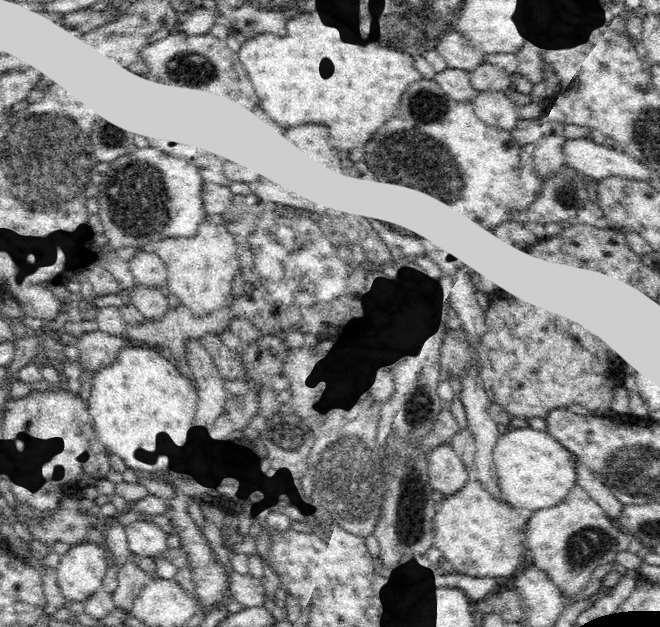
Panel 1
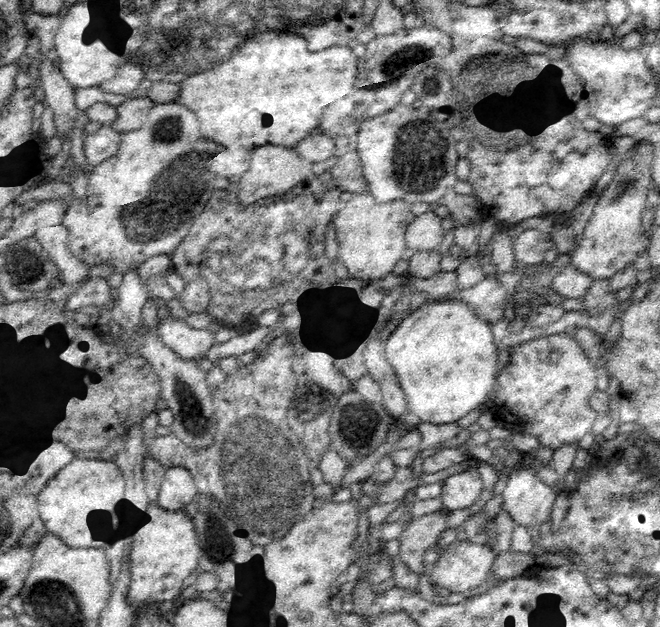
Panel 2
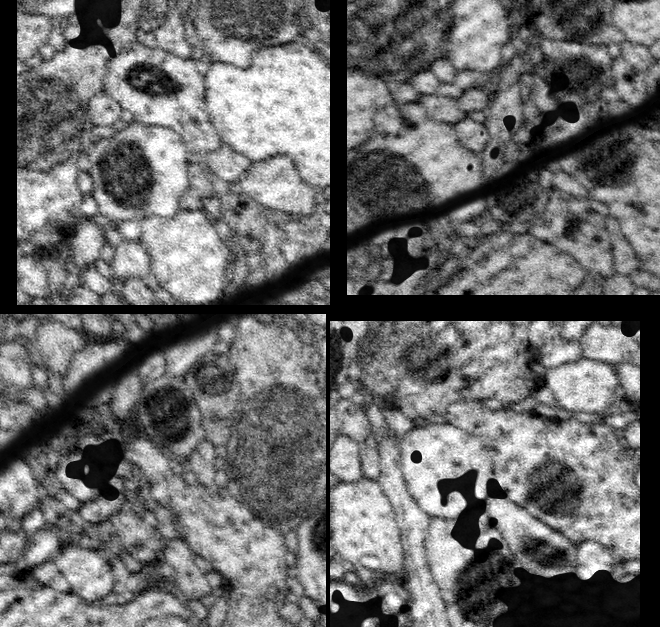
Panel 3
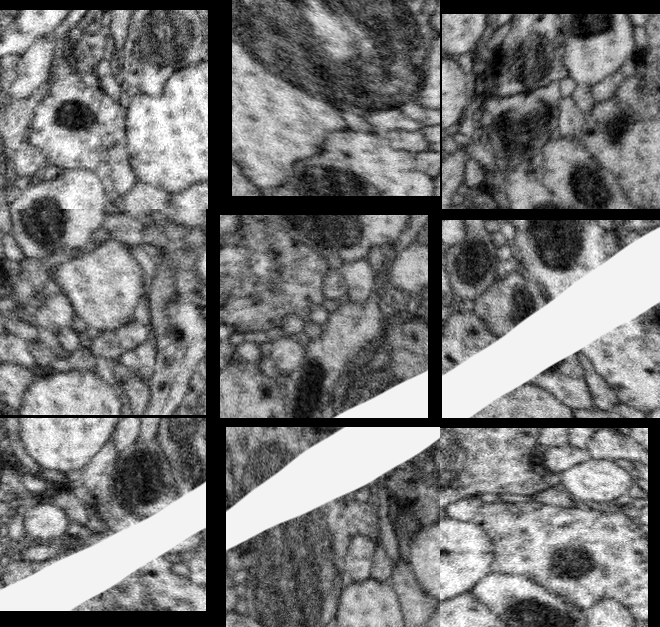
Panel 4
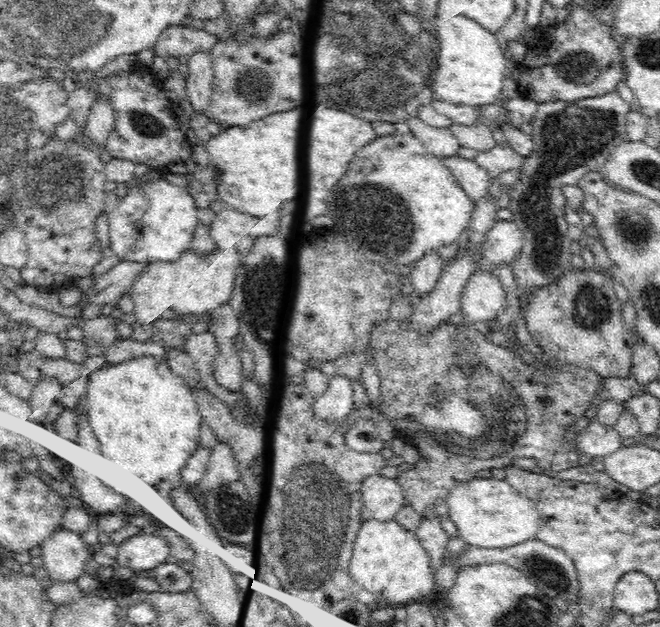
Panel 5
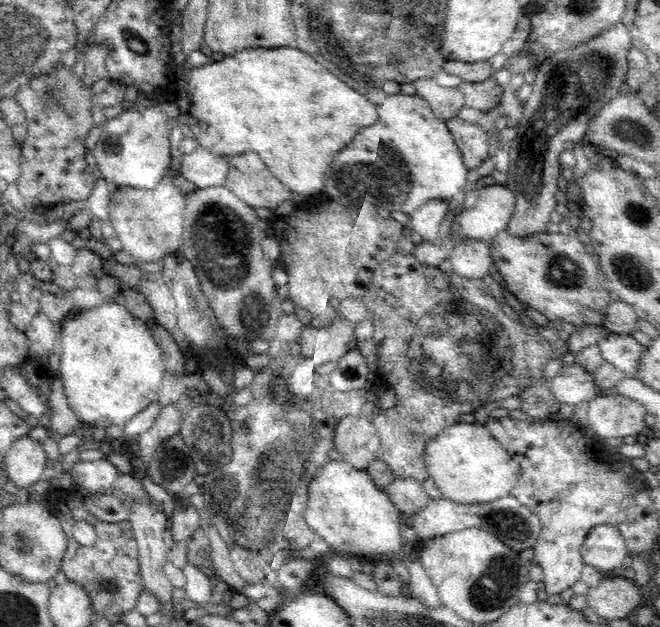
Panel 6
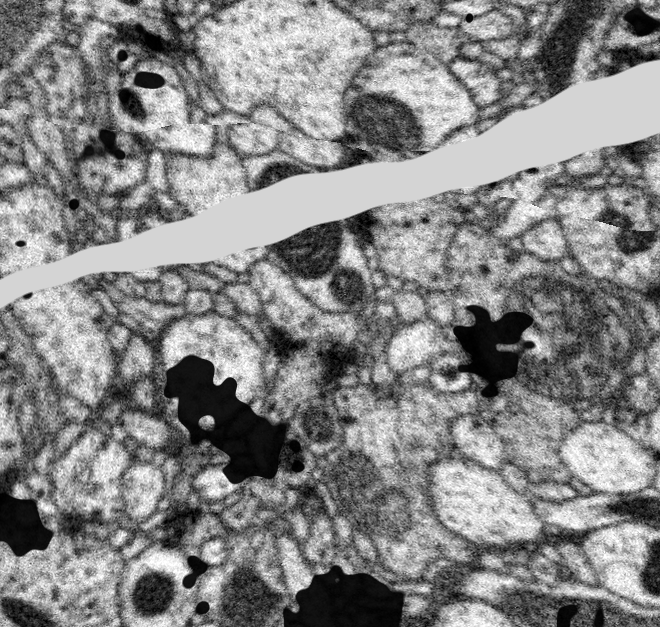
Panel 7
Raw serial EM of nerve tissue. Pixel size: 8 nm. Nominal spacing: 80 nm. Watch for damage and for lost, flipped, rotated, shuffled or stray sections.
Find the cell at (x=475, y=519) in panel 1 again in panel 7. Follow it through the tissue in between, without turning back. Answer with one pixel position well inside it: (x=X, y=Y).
(x=473, y=501)

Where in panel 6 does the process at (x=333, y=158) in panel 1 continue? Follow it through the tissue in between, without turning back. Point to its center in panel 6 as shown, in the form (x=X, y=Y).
(x=249, y=179)

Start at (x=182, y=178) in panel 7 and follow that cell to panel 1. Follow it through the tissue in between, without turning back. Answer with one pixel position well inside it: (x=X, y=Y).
(x=202, y=268)

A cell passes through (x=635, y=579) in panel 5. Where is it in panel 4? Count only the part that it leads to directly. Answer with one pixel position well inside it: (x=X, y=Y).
(x=609, y=619)

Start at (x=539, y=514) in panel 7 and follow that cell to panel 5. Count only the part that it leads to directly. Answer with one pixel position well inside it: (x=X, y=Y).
(x=548, y=568)

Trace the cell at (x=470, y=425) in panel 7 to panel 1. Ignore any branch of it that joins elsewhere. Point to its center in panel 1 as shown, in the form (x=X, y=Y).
(x=446, y=472)

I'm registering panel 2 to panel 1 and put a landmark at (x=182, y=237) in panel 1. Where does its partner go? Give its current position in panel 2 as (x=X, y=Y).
(x=383, y=204)

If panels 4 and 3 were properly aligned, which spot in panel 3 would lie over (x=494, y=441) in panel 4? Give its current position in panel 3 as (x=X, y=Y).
(x=487, y=337)

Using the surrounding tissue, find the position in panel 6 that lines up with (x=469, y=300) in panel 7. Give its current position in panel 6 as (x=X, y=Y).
(x=382, y=311)

